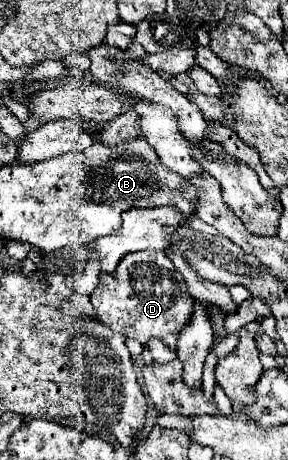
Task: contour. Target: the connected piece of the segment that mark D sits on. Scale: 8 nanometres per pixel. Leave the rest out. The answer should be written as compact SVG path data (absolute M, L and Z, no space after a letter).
M164 251L128 253L112 277L100 275L100 283L90 297L98 321L106 327L122 333L124 337L136 339L142 345L148 343L148 339L158 337L172 351L176 351L180 331L192 319L192 301L194 299L186 289L184 277Z

